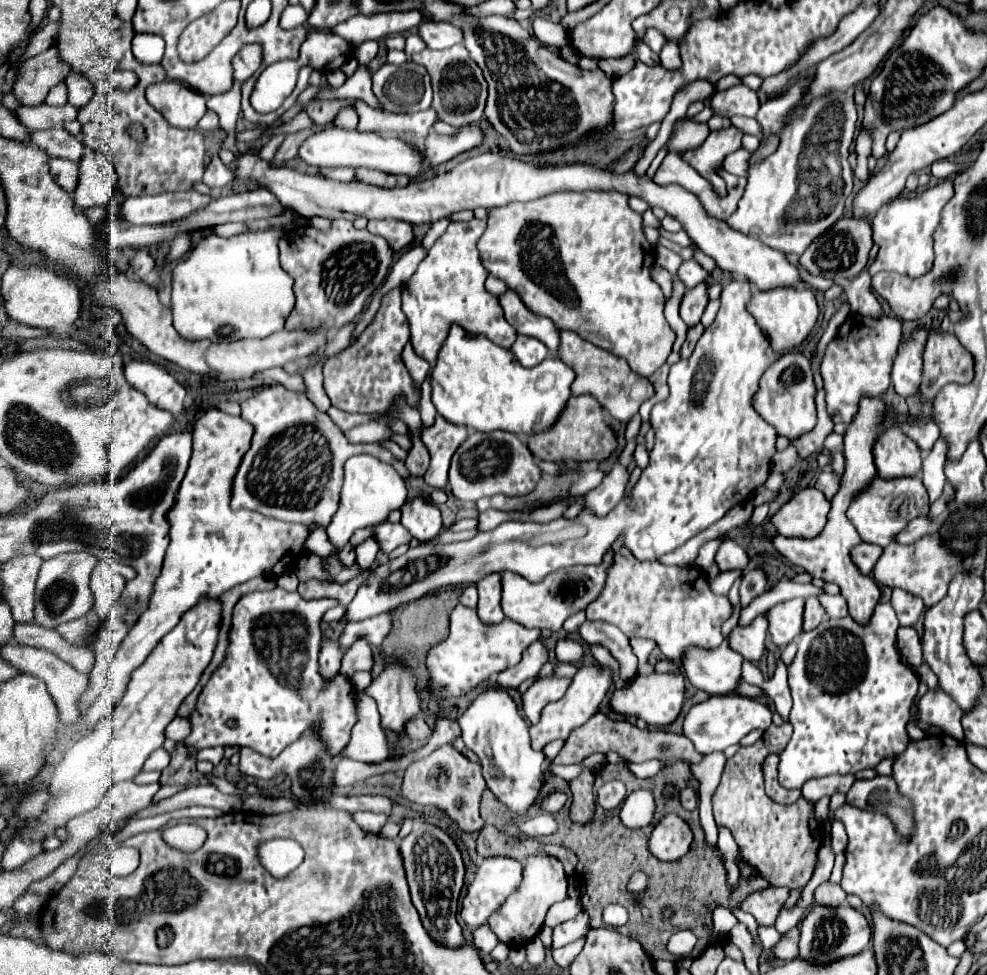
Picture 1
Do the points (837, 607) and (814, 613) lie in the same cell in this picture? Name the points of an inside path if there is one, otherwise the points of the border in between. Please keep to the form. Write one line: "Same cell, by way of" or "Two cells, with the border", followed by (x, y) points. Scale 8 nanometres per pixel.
Two cells, with the border (818, 597), (819, 602), (821, 602), (822, 604), (822, 607), (825, 607), (825, 610), (827, 611), (828, 618)

